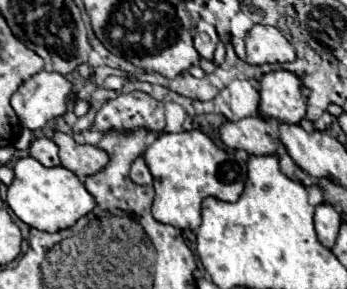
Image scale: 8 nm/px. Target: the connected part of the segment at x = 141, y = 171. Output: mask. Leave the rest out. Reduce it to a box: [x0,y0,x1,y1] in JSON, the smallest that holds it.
[130,156,152,186]

